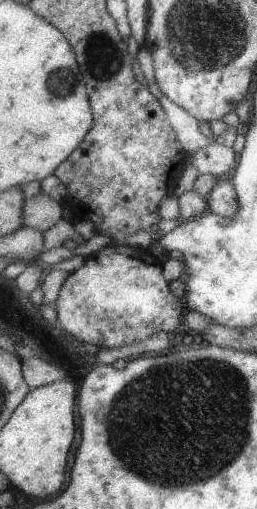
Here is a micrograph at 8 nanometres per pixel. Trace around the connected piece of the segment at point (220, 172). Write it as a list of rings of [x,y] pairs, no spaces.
[[[211,141],[207,147],[196,154],[189,153],[188,165],[197,167],[199,173],[213,174],[219,177],[231,177],[233,171],[237,169],[237,159],[232,147],[224,144],[215,144]]]

